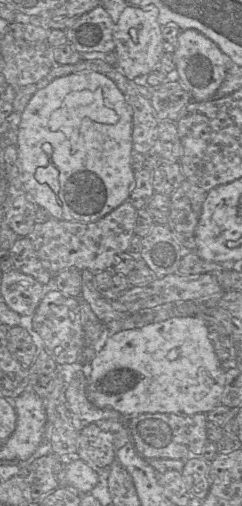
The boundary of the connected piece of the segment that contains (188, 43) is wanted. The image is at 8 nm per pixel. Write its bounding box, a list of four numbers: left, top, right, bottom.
[173,30,225,102]

